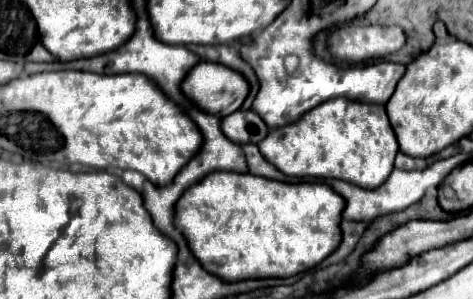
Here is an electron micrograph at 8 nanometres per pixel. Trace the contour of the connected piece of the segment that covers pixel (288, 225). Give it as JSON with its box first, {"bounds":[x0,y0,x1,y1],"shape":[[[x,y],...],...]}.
{"bounds":[174,170,342,280],"shape":[[[218,170],[196,182],[196,186],[186,188],[184,196],[176,202],[174,224],[188,240],[188,248],[192,248],[200,266],[222,280],[290,278],[314,268],[336,250],[342,240],[342,210],[342,196],[326,184],[286,184],[254,174]]]}

